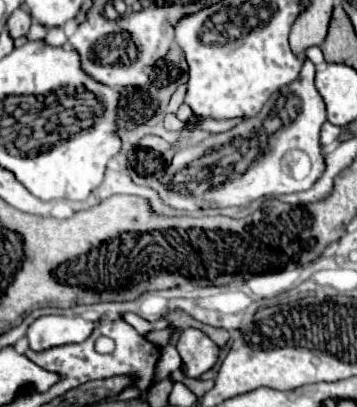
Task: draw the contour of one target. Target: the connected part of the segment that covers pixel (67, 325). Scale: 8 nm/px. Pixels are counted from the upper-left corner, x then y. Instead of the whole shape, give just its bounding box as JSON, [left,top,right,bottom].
[27,316,95,352]

